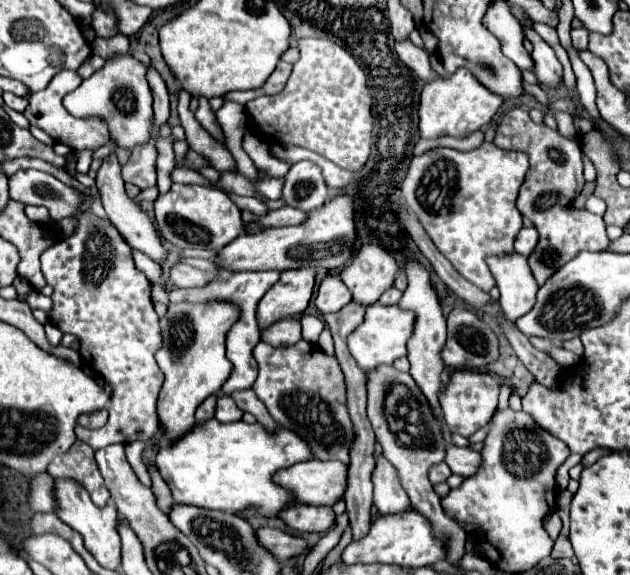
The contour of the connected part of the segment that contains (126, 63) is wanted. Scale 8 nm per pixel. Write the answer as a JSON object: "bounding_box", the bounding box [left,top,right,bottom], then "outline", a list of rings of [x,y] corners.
{"bounding_box":[63,54,153,150],"outline":[[[131,54],[107,60],[107,64],[99,72],[83,80],[83,84],[77,90],[67,94],[63,104],[67,112],[77,118],[105,120],[111,140],[125,150],[133,150],[135,146],[143,146],[151,140],[151,130],[153,130],[151,90],[145,80],[145,66]]]}

